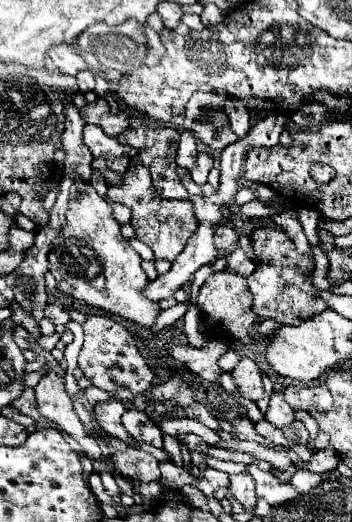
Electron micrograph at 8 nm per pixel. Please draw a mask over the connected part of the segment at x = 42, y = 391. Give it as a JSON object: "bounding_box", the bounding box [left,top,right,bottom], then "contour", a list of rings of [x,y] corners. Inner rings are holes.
{"bounding_box":[35,371,101,459],"contour":[[[49,371],[43,375],[43,379],[35,387],[35,399],[37,399],[37,409],[43,417],[49,421],[57,423],[65,433],[69,433],[77,443],[81,443],[83,453],[89,459],[101,459],[101,449],[97,445],[97,439],[91,439],[85,433],[83,423],[79,421],[77,413],[71,407],[69,395],[63,389],[63,381],[55,371]]]}

